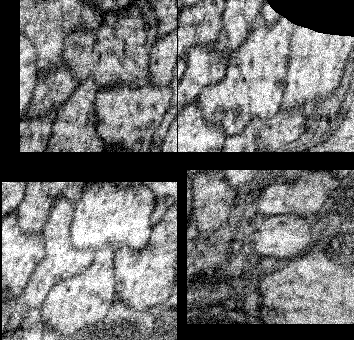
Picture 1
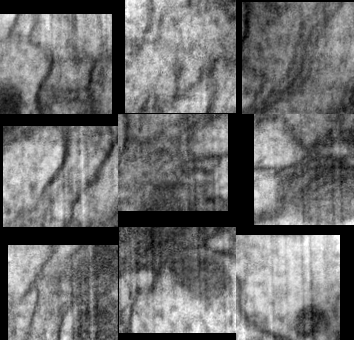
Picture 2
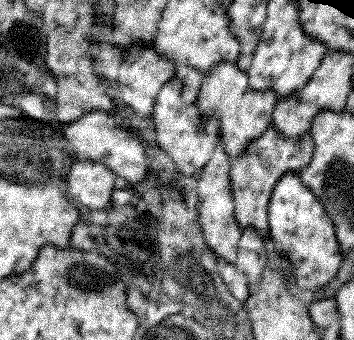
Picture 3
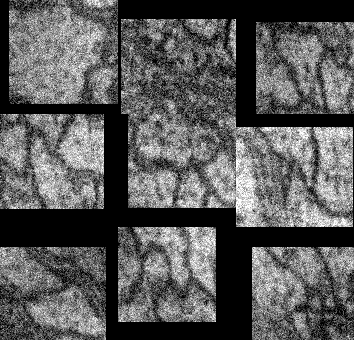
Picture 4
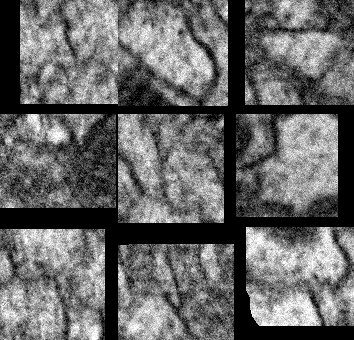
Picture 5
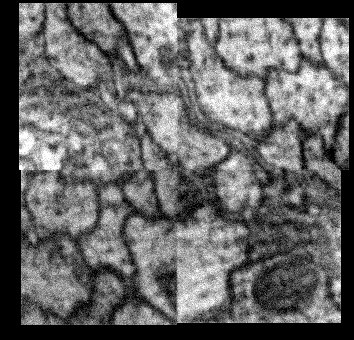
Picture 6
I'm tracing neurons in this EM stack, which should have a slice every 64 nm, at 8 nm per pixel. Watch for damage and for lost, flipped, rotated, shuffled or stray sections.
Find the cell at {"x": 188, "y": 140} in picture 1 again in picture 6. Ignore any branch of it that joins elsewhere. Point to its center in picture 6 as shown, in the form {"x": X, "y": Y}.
{"x": 316, "y": 99}

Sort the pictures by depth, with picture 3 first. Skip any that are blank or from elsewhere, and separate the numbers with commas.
3, 2, 5, 6, 4, 1

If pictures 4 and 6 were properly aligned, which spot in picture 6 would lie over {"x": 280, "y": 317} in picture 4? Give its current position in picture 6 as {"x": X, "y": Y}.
{"x": 89, "y": 99}

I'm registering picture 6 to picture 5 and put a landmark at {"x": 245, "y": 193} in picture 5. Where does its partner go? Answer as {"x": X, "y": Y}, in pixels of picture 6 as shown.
{"x": 266, "y": 233}

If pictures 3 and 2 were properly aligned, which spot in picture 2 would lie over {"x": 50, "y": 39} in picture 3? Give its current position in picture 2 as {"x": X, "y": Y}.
{"x": 337, "y": 82}

